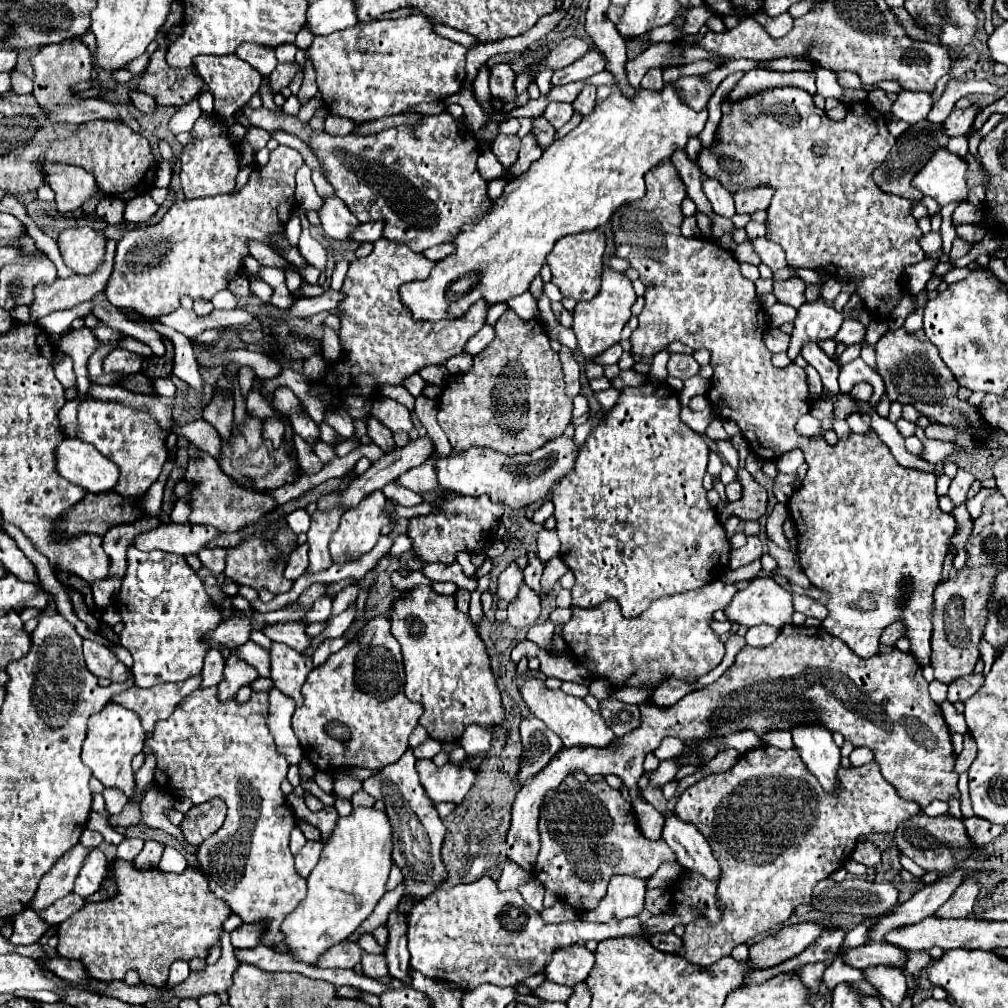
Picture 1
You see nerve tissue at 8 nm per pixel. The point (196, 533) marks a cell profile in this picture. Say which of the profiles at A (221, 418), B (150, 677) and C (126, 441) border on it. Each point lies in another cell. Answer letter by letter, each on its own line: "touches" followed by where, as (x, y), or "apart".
A: apart
B: touches (158, 549)
C: apart

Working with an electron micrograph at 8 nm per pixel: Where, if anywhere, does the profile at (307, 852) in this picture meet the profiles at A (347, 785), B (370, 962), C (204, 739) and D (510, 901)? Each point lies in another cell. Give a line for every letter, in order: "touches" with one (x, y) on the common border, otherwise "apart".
A: apart
B: apart
C: touches (297, 870)
D: apart

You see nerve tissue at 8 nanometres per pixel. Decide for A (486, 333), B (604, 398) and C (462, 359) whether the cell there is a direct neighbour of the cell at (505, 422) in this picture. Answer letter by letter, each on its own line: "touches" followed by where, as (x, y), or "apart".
A: touches (489, 342)
B: apart
C: touches (467, 370)

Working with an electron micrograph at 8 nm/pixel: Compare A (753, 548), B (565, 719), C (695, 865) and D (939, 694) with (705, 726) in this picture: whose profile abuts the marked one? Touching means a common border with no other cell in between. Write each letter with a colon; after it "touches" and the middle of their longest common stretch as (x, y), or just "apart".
A: apart
B: touches (591, 746)
C: touches (663, 826)
D: touches (931, 697)

